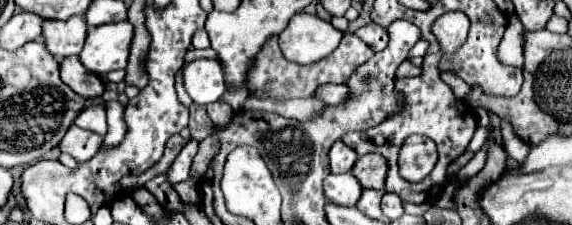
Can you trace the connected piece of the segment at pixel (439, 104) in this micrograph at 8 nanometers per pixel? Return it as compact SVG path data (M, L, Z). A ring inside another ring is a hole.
M427 53L423 62L423 73L419 77L396 79L396 90L400 91L401 97L404 99L404 105L399 113L387 117L383 123L379 123L373 129L347 133L343 137L345 144L350 146L351 149L355 149L359 156L368 153L383 155L385 161L387 161L387 167L389 167L384 191L396 193L403 202L409 203L425 203L431 197L437 197L441 193L441 189L445 187L445 169L447 169L447 165L453 159L457 159L459 155L465 153L465 149L467 149L467 145L469 145L469 141L471 141L471 137L473 137L473 133L477 129L477 119L469 111L469 107L455 97L455 93L451 91L449 85L445 85L439 79L439 53L437 55ZM411 133L421 133L421 135L433 139L435 145L437 145L437 151L439 151L437 165L435 165L435 169L429 175L429 189L423 187L423 185L411 185L411 183L399 179L399 173L397 173L399 147L401 147L403 139L409 137ZM418 193L425 193L425 195L417 195Z

